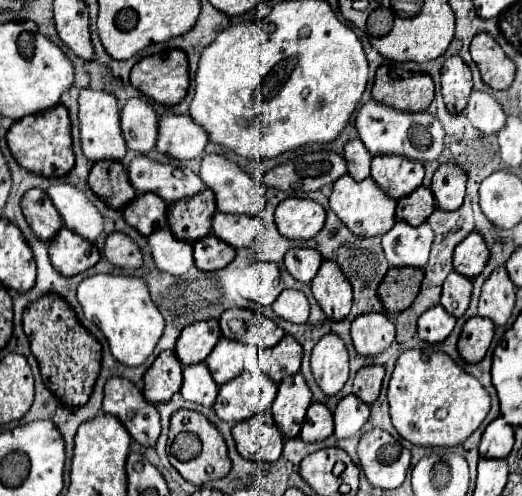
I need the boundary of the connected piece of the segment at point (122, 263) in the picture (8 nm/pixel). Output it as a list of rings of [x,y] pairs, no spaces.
[[[114,232],[106,238],[104,256],[110,264],[124,268],[124,270],[136,270],[142,266],[140,248],[122,232]]]

